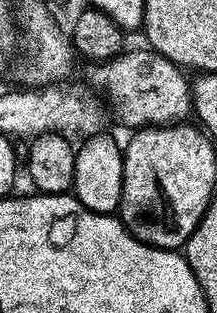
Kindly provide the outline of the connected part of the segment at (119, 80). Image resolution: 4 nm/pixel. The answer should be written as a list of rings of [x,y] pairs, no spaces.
[[[149,47],[123,51],[111,61],[98,63],[94,68],[94,85],[106,81],[110,73],[110,92],[106,95],[109,103],[118,108],[118,117],[133,127],[170,127],[173,121],[182,121],[191,116],[191,82],[187,74],[176,63]]]

